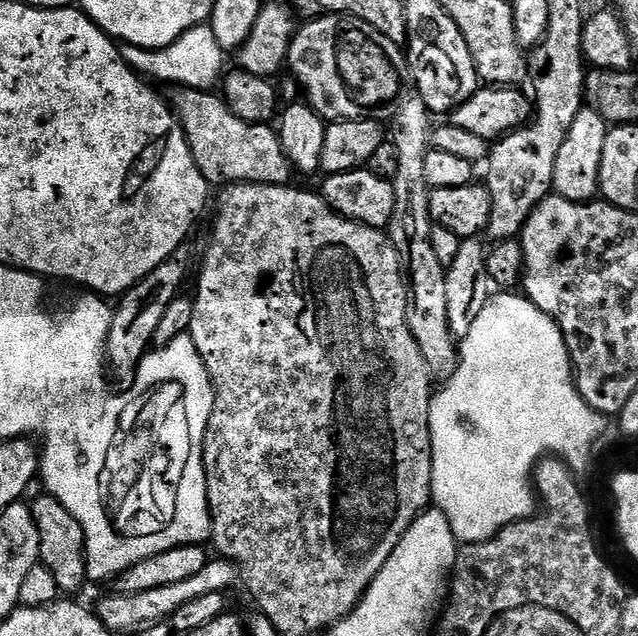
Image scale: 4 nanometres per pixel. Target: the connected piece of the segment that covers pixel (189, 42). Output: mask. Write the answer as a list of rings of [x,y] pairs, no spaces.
[[[199,26],[188,30],[176,42],[172,42],[166,48],[137,48],[131,44],[121,49],[122,57],[135,72],[143,77],[163,80],[169,86],[179,88],[213,89],[214,83],[221,81],[224,76],[222,68],[222,56],[224,49],[220,42],[216,42],[216,34],[212,34],[209,26]]]

